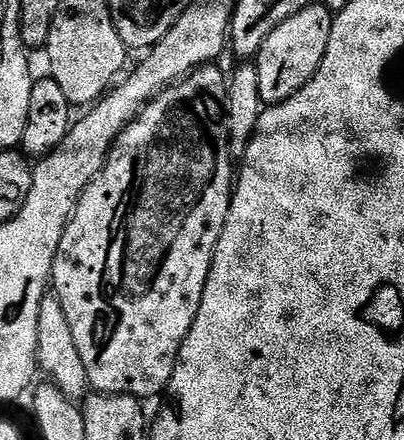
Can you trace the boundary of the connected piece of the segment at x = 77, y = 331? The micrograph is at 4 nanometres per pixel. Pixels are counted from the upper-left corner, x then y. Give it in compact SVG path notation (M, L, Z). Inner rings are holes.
M207 65L199 67L197 71L191 71L185 79L178 80L150 100L143 107L142 112L118 135L118 140L114 142L114 148L110 150L101 173L84 189L64 229L64 237L60 237L60 249L56 249L54 258L52 291L57 295L64 313L68 316L72 338L76 340L76 349L80 352L84 369L88 373L88 384L95 392L103 395L135 395L137 399L149 401L153 395L158 395L161 391L163 394L170 386L180 345L184 337L188 337L188 329L192 329L192 321L196 321L196 313L200 313L204 285L212 269L212 257L216 253L220 233L224 233L224 221L228 221L230 197L236 182L236 163L230 154L226 120L227 82L227 76L225 74L222 76L218 65Z

